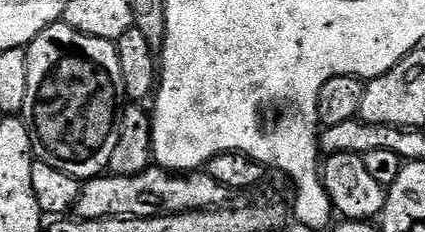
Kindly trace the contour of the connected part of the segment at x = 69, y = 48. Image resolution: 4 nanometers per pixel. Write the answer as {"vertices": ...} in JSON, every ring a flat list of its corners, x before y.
{"vertices":[[64,21,51,24,49,28,43,29,43,33,35,36,29,42,27,48,27,101,23,105,21,115,31,133,31,145,33,146,36,162,51,165,51,169,59,169,63,173,82,181,95,179,102,174,109,166,109,159,105,156,105,147,110,146,111,140,115,135,114,124,109,124,109,114,113,111,113,83,115,87,115,81,120,80,120,78,117,44,112,39,100,39,99,37,84,35,79,33,74,27,68,27]]}

